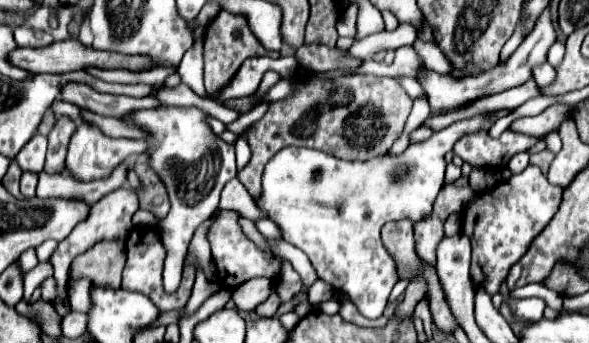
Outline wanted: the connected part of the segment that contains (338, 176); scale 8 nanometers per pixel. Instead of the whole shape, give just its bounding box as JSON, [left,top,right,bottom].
[257,110,509,318]

